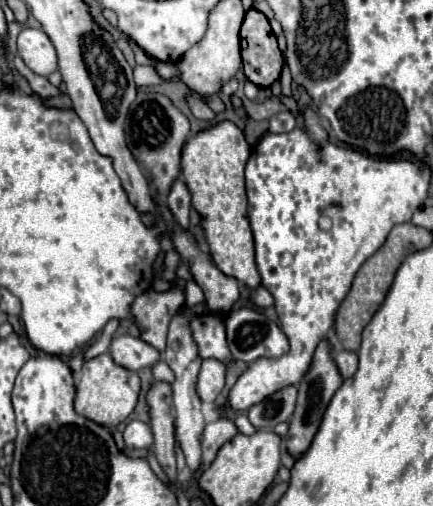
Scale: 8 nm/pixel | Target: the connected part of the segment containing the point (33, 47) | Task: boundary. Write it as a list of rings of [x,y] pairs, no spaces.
[[[25,27],[17,39],[17,51],[25,65],[37,75],[51,75],[57,69],[55,47],[41,29]]]

